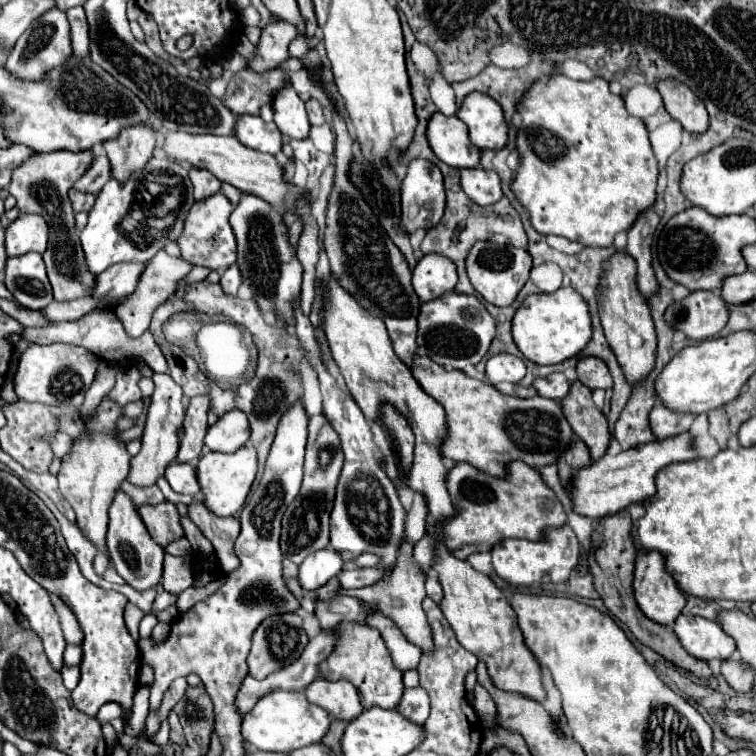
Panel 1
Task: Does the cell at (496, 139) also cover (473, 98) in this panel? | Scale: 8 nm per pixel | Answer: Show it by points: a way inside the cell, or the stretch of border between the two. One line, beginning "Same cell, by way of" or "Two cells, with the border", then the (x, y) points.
Same cell, by way of (479, 122)

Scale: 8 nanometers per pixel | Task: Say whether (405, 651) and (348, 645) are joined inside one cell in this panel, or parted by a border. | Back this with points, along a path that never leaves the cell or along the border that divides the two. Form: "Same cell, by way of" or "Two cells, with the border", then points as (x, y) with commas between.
Two cells, with the border (365, 623), (367, 626), (378, 629), (387, 650), (392, 656), (394, 665), (403, 672)

